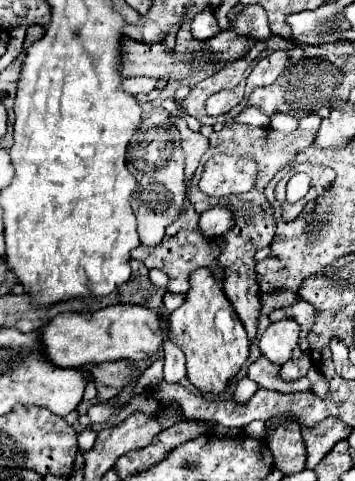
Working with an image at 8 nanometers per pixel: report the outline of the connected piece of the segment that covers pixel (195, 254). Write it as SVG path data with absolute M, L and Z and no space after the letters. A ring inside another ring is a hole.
M184 201L184 207L182 207L182 213L180 217L166 229L166 235L164 239L156 245L156 247L144 247L144 245L138 245L134 251L132 251L132 259L140 259L148 269L160 269L164 271L170 281L168 281L168 291L172 293L188 293L190 285L188 285L188 275L200 267L208 267L216 279L220 279L220 263L218 263L218 247L210 243L210 239L202 237L200 231L198 231L198 219L200 215L196 211L192 211L194 207L190 205L190 201Z

